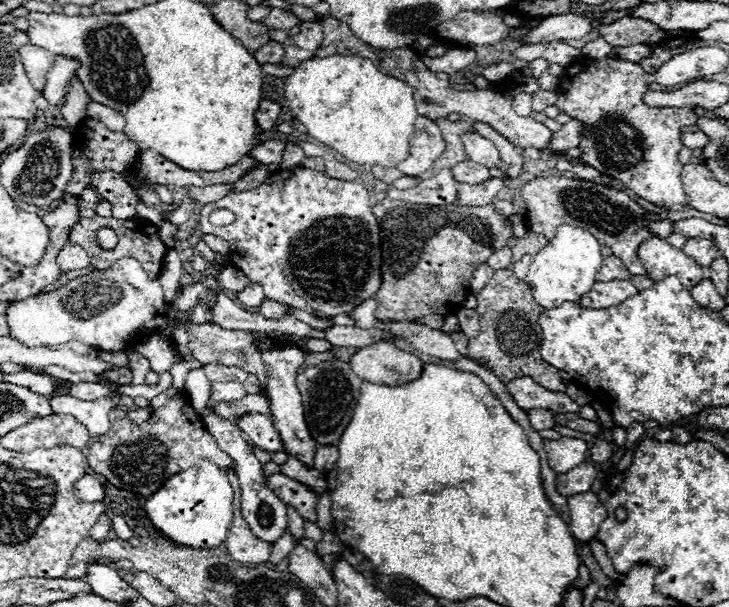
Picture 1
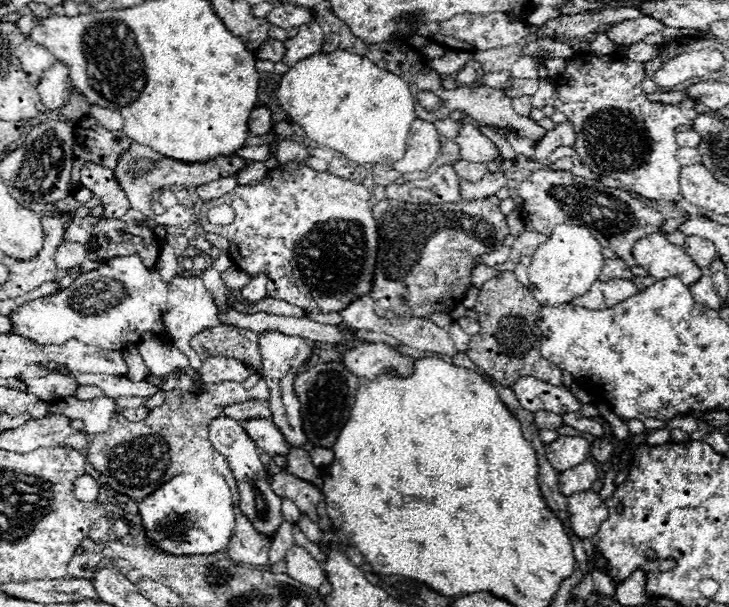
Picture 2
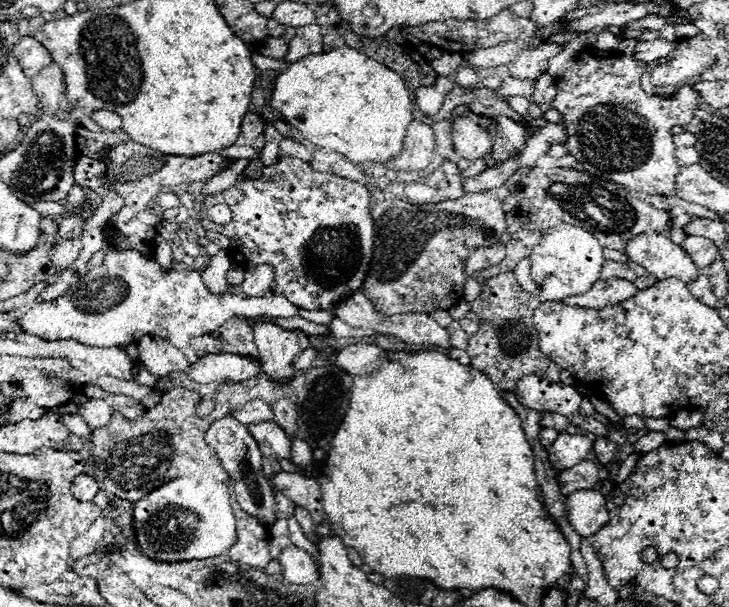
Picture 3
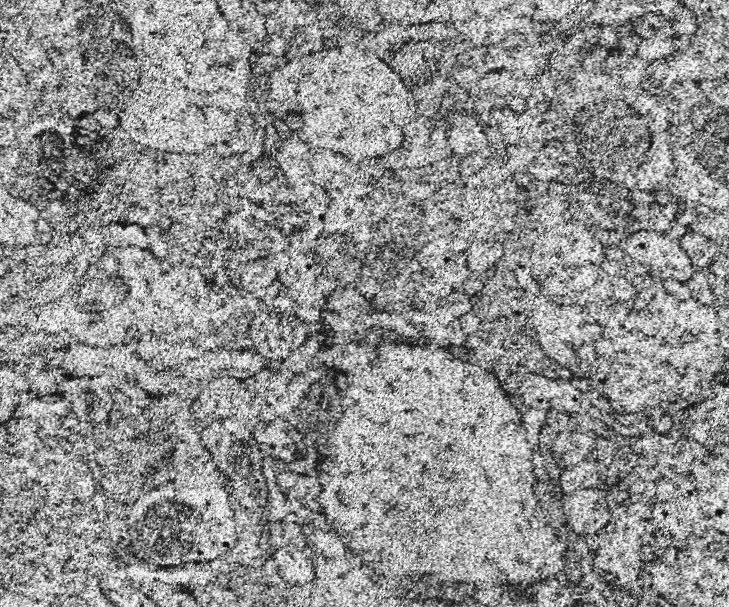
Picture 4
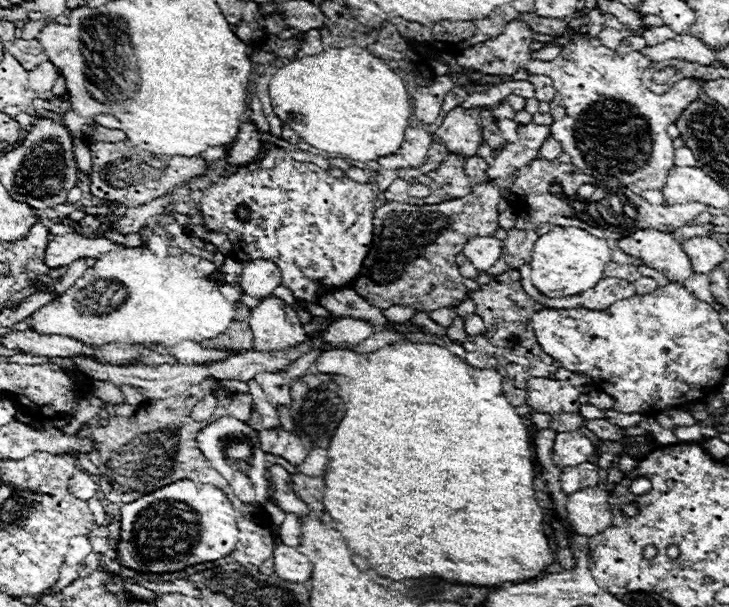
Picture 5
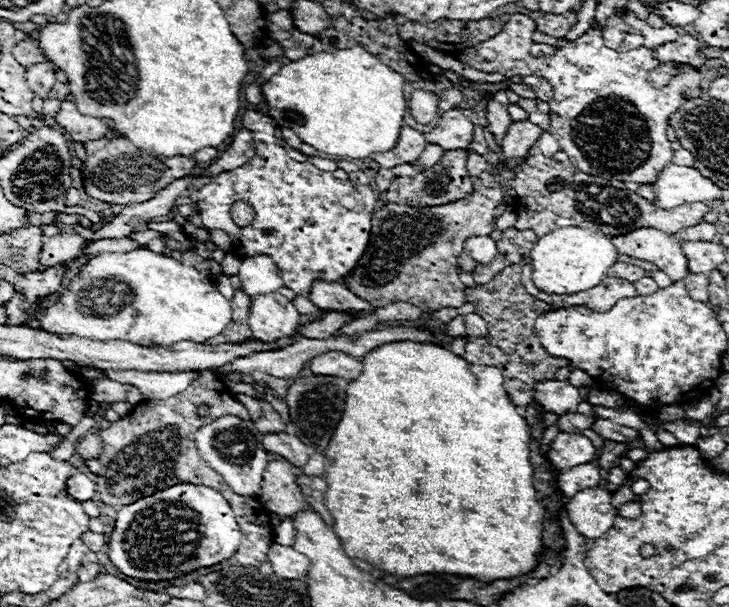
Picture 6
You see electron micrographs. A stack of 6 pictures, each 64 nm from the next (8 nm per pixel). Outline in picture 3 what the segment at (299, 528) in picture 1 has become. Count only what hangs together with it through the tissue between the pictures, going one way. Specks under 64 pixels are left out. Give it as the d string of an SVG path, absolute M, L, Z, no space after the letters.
M272 486L272 492L274 492L274 498L276 498L276 510L274 510L276 516L278 518L290 518L294 514L294 502L286 494L276 490L274 486Z

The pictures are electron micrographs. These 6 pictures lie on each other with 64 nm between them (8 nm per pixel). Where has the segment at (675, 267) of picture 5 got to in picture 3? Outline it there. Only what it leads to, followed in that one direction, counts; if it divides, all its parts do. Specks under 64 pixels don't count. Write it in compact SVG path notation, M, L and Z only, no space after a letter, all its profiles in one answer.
M660 232L640 234L630 240L626 246L626 256L646 268L656 280L676 276L688 284L688 280L698 276L698 268L690 256Z

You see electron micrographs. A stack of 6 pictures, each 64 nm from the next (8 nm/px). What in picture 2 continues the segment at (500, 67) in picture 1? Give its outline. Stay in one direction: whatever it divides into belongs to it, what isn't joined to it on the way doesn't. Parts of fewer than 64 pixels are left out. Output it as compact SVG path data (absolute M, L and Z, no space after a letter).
M490 72L490 74L484 74L480 82L482 82L484 86L490 86L490 88L502 88L508 78L510 78L508 72L498 72L498 74L492 74L492 72Z

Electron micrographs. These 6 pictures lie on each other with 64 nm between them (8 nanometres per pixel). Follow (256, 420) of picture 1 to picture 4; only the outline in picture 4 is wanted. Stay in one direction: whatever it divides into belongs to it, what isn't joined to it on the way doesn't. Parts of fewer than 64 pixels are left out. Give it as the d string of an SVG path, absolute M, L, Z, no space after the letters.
M278 420L278 424L268 424L268 426L256 428L254 434L260 442L260 450L276 460L294 462L302 456L296 442L288 436L282 420Z

